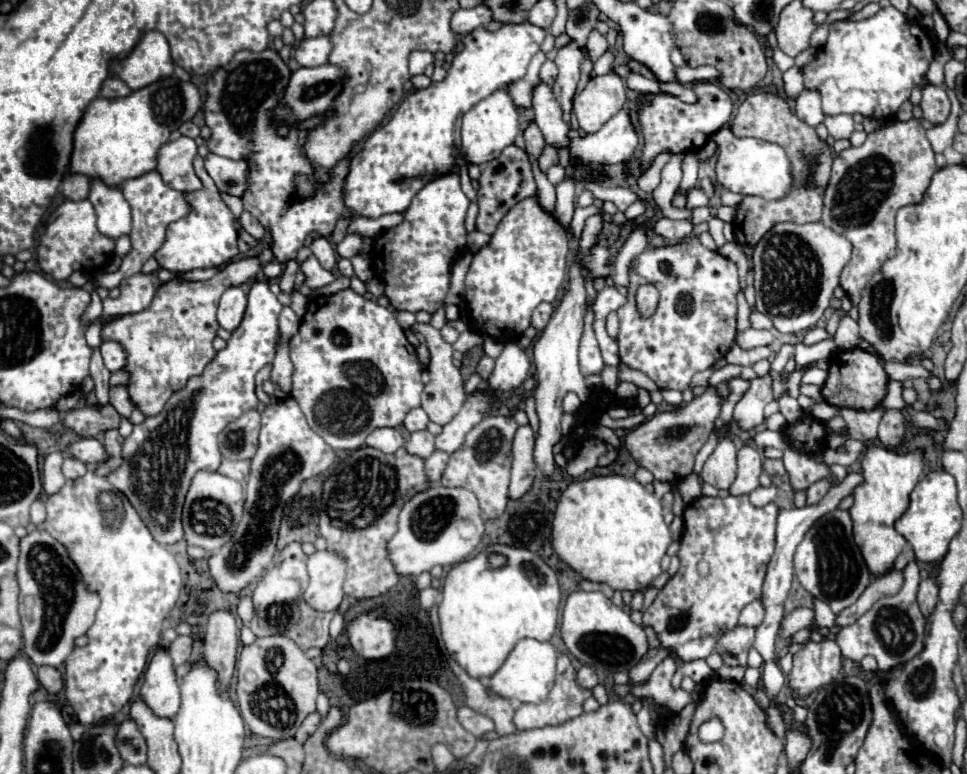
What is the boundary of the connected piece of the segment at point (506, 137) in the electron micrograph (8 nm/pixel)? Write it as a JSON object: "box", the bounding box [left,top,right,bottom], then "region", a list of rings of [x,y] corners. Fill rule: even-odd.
{"box":[462,90,520,164],"region":[[[500,90],[494,92],[492,96],[484,98],[480,104],[476,104],[472,110],[464,114],[462,122],[462,150],[466,152],[468,160],[472,164],[484,164],[500,156],[500,152],[514,144],[514,138],[520,132],[520,122],[518,122],[518,112],[510,100],[510,96]]]}

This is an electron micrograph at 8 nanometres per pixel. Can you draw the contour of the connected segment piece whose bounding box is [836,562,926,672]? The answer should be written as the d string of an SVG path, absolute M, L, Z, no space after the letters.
M910 562L904 568L904 584L898 594L880 598L860 620L840 630L840 634L836 636L838 638L836 642L842 650L842 656L850 660L862 660L866 654L870 654L876 658L880 672L888 672L890 668L912 660L924 646L922 640L924 640L924 628L926 628L926 618L922 616L916 604L918 582L920 582L920 570L916 562Z

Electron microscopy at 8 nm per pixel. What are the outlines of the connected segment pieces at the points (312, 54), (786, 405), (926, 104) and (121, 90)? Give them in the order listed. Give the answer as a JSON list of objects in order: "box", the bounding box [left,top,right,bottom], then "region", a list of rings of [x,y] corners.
[{"box":[294,36,332,66],"region":[[[316,36],[316,38],[304,38],[298,44],[294,58],[298,60],[300,66],[320,66],[328,62],[330,52],[332,52],[330,36]]]},{"box":[778,396,802,424],"region":[[[782,396],[782,398],[778,400],[778,404],[780,404],[780,412],[784,414],[784,418],[786,418],[788,424],[792,424],[792,422],[796,422],[796,420],[802,418],[802,408],[800,408],[800,404],[796,402],[796,398]]]},{"box":[920,84,950,126],"region":[[[928,84],[924,88],[924,96],[922,96],[920,106],[924,112],[924,120],[932,122],[934,126],[946,122],[946,118],[950,114],[950,98],[946,94],[946,88]]]},{"box":[100,76,132,98],"region":[[[112,76],[104,82],[102,86],[102,92],[100,92],[104,98],[120,98],[120,96],[128,96],[132,94],[132,90],[126,86],[126,82],[122,82],[120,78]]]}]

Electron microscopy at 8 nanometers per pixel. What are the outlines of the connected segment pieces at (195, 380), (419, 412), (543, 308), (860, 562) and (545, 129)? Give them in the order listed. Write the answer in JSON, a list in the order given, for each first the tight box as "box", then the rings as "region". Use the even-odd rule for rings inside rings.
[{"box":[110,280,282,544],"region":[[[256,280],[248,292],[244,318],[226,340],[226,346],[216,352],[200,376],[192,376],[184,388],[170,396],[160,414],[136,424],[134,432],[124,440],[124,464],[110,474],[110,482],[128,496],[156,542],[174,544],[184,538],[180,514],[192,476],[198,470],[218,470],[222,462],[218,434],[232,420],[256,408],[254,376],[274,360],[280,310],[282,304],[270,292],[268,282]]]},{"box":[404,408,428,432],"region":[[[414,408],[414,410],[410,410],[408,416],[406,416],[406,420],[404,420],[404,428],[406,428],[408,432],[424,430],[426,424],[428,424],[428,416],[426,416],[426,412],[424,412],[422,408]]]},{"box":[532,304,554,330],"region":[[[540,304],[534,310],[534,314],[532,314],[532,326],[536,330],[544,330],[546,324],[548,324],[548,320],[550,320],[550,316],[552,316],[552,312],[554,312],[554,306],[552,304]]]},{"box":[794,510,870,614],"region":[[[834,510],[820,518],[804,536],[794,554],[794,572],[800,584],[818,600],[826,602],[834,614],[854,604],[870,584],[870,572],[852,538],[852,520],[846,510]]]},{"box":[534,84,570,148],"region":[[[540,84],[534,90],[534,122],[544,134],[546,144],[554,148],[568,148],[570,138],[568,138],[568,124],[562,118],[562,108],[552,90],[546,84]]]}]

